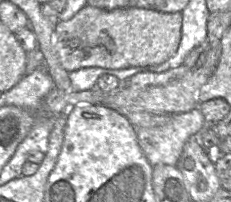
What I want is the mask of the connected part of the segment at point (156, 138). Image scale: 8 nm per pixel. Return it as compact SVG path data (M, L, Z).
M196 107L185 113L172 114L163 126L136 128L137 140L149 163L177 166L187 140L205 128L205 120Z

